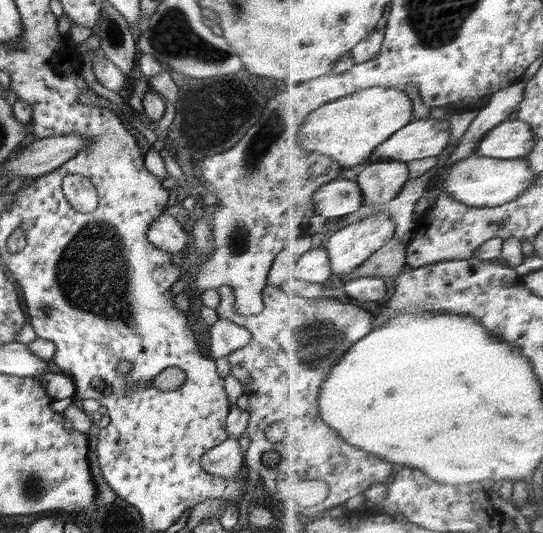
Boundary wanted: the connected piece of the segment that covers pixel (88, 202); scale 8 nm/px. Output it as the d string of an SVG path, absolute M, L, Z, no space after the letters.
M73 174L63 178L62 191L65 199L75 211L93 213L99 201L96 187L87 178Z

